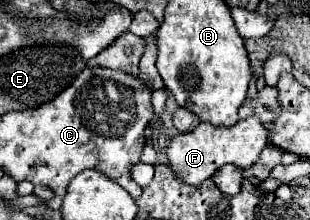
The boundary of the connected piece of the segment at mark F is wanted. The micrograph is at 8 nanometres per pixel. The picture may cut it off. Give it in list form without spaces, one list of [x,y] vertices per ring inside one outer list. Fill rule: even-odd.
[[[247,118],[229,128],[201,122],[195,130],[191,130],[187,134],[177,134],[165,152],[167,152],[169,164],[171,164],[171,170],[175,172],[175,176],[179,176],[179,180],[185,180],[187,184],[195,186],[195,184],[201,184],[203,180],[211,178],[211,172],[215,172],[223,164],[251,168],[259,160],[259,154],[265,146],[267,146],[267,128],[259,120]]]

